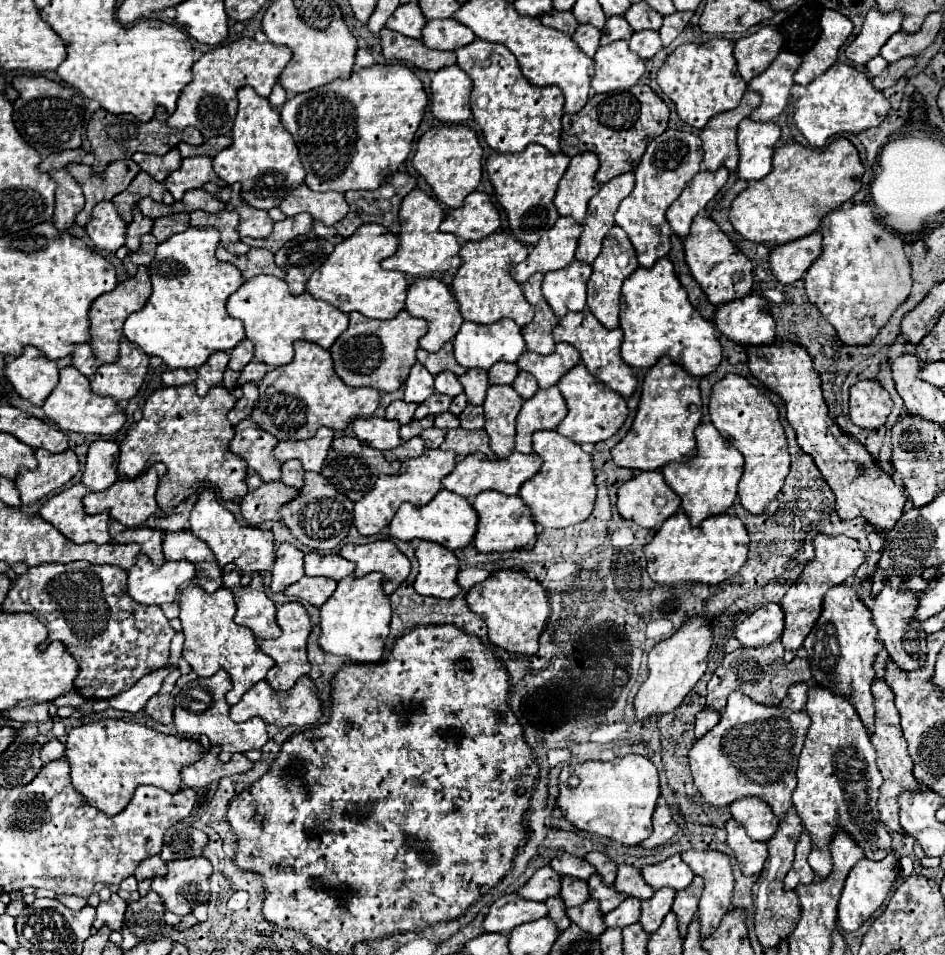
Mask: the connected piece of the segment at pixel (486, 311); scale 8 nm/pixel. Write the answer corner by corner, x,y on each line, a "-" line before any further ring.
494,233
482,241
468,241
460,249
462,265
454,275
452,289
460,305
460,313
472,323
496,323
510,317
516,325
524,327
534,317
534,307
526,301
520,285
510,277
512,265
520,263
528,255
526,247
508,233

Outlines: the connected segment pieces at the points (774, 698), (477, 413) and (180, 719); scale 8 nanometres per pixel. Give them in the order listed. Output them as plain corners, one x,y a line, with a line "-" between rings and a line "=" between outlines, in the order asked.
774,641
766,647
740,647
734,653
726,655
718,669
714,671
710,683
708,683
708,697
706,697
706,709
722,713
726,707
726,699
732,691
746,693
750,699
758,701
760,705
778,705
792,683
804,683
810,681
812,673
806,661
806,653
800,651
790,663
784,661
784,647
780,641
=
466,405
466,409
458,415
462,429
482,429
484,427
484,409
=
218,671
212,677
196,679
188,687
180,689
176,695
176,707
174,707
174,725
180,733
192,733
192,735
206,735
212,745
218,745
220,759
230,759
232,753
244,753
250,749
262,749
268,741
266,723
262,719
250,719
250,725
234,723
228,717
228,703
224,701
224,695
230,691
230,677
226,671

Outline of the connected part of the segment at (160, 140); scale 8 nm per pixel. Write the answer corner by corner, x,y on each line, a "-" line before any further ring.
98,109
92,115
92,119
86,127
86,137
92,145
92,155
94,155
92,169
94,171
102,171
104,165
108,165
110,161
116,161
116,159
130,159
136,151
164,155
164,153
168,153
168,149
174,149
180,141
186,141
190,145
202,145
202,135
198,129
194,129
194,127
170,129
166,125
166,119
162,117
162,113
156,113
152,117
152,121
142,123
142,121
136,121
132,115
112,115
106,109

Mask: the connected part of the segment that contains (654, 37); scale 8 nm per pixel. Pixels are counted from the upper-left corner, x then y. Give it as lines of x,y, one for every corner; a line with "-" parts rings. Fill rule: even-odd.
638,31
630,37
628,43
630,43
630,49
634,53
638,53
644,61
654,57
662,49
662,41
660,41
658,31

